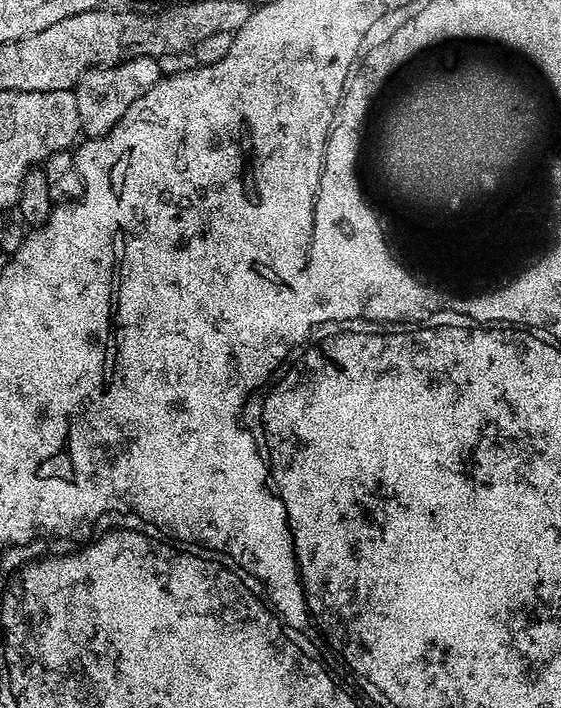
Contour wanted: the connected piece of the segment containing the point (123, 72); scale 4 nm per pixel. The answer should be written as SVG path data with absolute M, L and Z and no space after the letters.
M139 56L133 60L123 60L120 64L109 64L88 69L75 86L78 114L83 135L88 138L104 136L115 126L160 79L161 61L155 56Z

